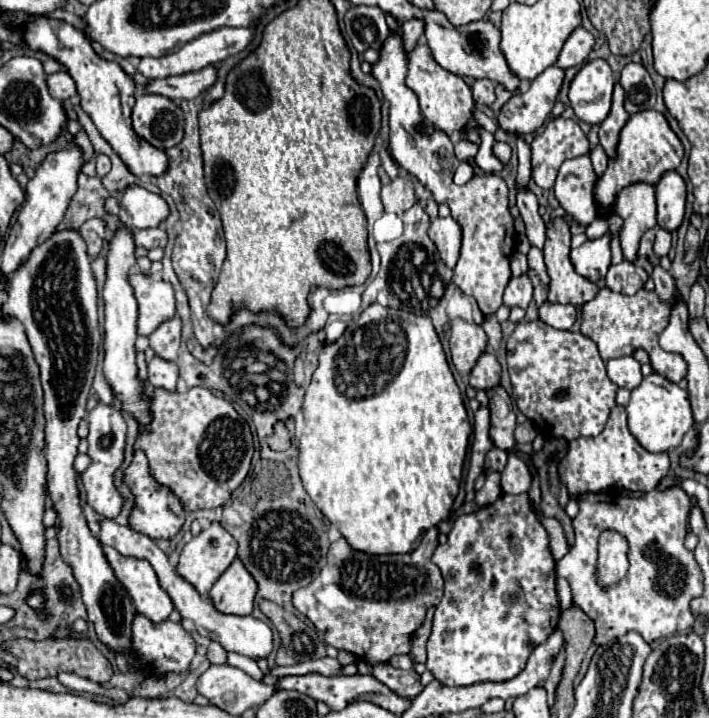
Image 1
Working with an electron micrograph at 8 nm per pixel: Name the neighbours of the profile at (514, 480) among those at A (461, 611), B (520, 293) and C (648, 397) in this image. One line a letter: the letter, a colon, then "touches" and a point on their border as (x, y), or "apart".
A: touches (514, 493)
B: apart
C: apart

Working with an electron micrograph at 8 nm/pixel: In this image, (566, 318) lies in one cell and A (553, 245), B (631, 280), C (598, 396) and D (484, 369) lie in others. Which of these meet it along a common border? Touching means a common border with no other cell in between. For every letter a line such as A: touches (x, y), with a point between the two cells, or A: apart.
A: touches (563, 304)
B: apart
C: touches (552, 326)
D: apart

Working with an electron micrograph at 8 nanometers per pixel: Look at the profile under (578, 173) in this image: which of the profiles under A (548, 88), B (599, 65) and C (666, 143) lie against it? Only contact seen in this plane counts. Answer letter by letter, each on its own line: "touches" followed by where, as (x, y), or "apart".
A: apart
B: apart
C: touches (592, 196)

